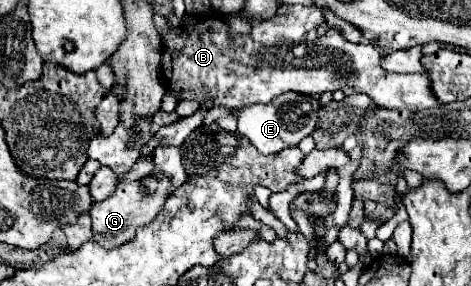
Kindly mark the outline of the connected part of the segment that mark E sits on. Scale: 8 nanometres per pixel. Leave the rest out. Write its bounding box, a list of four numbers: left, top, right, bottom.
[238,94,318,154]

